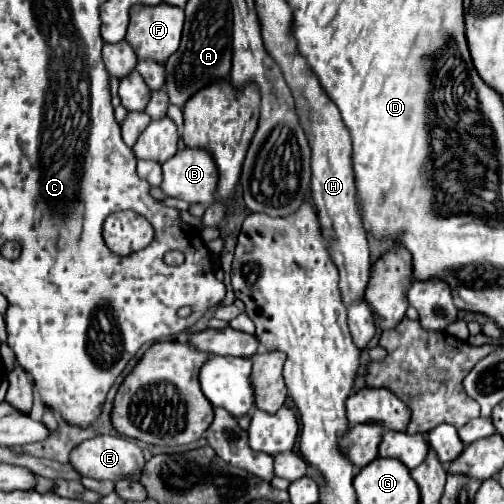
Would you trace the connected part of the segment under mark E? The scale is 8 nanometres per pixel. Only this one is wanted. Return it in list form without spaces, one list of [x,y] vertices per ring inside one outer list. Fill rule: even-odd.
[[[96,436],[92,440],[82,442],[70,452],[70,464],[74,470],[78,470],[82,476],[96,478],[96,480],[112,480],[118,482],[120,478],[134,478],[142,466],[144,466],[144,454],[142,448],[122,436]]]

